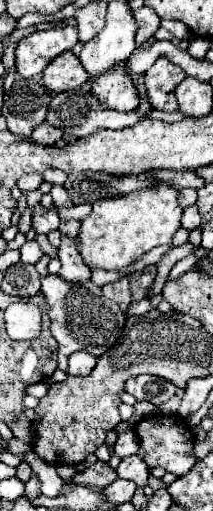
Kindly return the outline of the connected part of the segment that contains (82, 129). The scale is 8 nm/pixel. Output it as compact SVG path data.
M84 84L82 88L78 90L72 90L72 92L60 92L60 94L54 94L52 100L50 100L50 106L48 106L48 114L46 114L46 122L54 128L60 128L62 132L68 132L76 138L84 138L84 136L90 136L98 130L106 130L106 128L112 128L112 130L122 130L122 128L128 128L136 122L140 122L144 118L144 114L150 110L152 106L148 102L140 104L138 110L132 110L128 114L124 112L116 112L116 110L104 110L104 106L100 106L100 102L96 102L96 98L92 98L92 92L90 92L90 86Z

